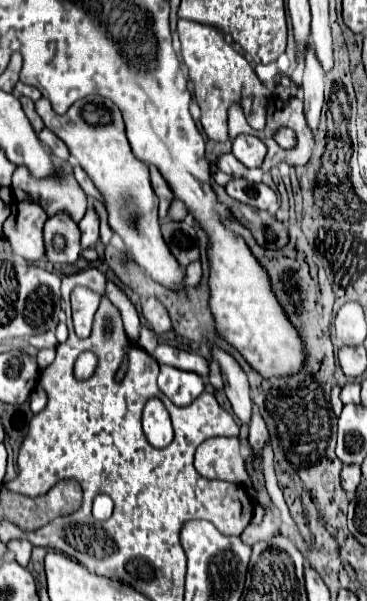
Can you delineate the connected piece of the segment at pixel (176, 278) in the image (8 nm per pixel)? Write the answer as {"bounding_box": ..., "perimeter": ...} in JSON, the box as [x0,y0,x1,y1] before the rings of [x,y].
{"bounding_box":[36,95,184,289],"perimeter":[[[88,95],[76,101],[68,113],[58,115],[52,111],[48,99],[36,101],[36,113],[42,117],[44,125],[54,131],[70,149],[70,155],[82,165],[82,169],[92,177],[96,187],[102,191],[106,199],[108,223],[112,231],[116,231],[126,247],[130,249],[134,261],[148,271],[148,275],[168,289],[182,289],[184,287],[184,269],[178,265],[170,249],[166,247],[160,221],[158,221],[158,197],[150,183],[148,165],[138,161],[130,149],[126,139],[124,119],[120,109],[106,97]]]}

